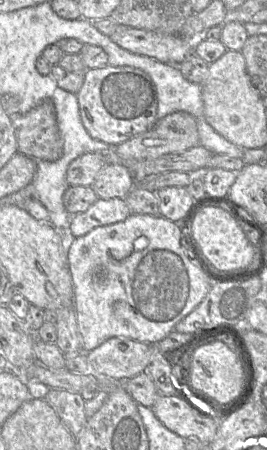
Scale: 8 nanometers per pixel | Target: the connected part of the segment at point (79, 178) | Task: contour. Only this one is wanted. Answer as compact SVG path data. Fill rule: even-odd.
M86 153L73 160L66 172L66 182L72 186L91 186L98 172L108 163L106 153Z

